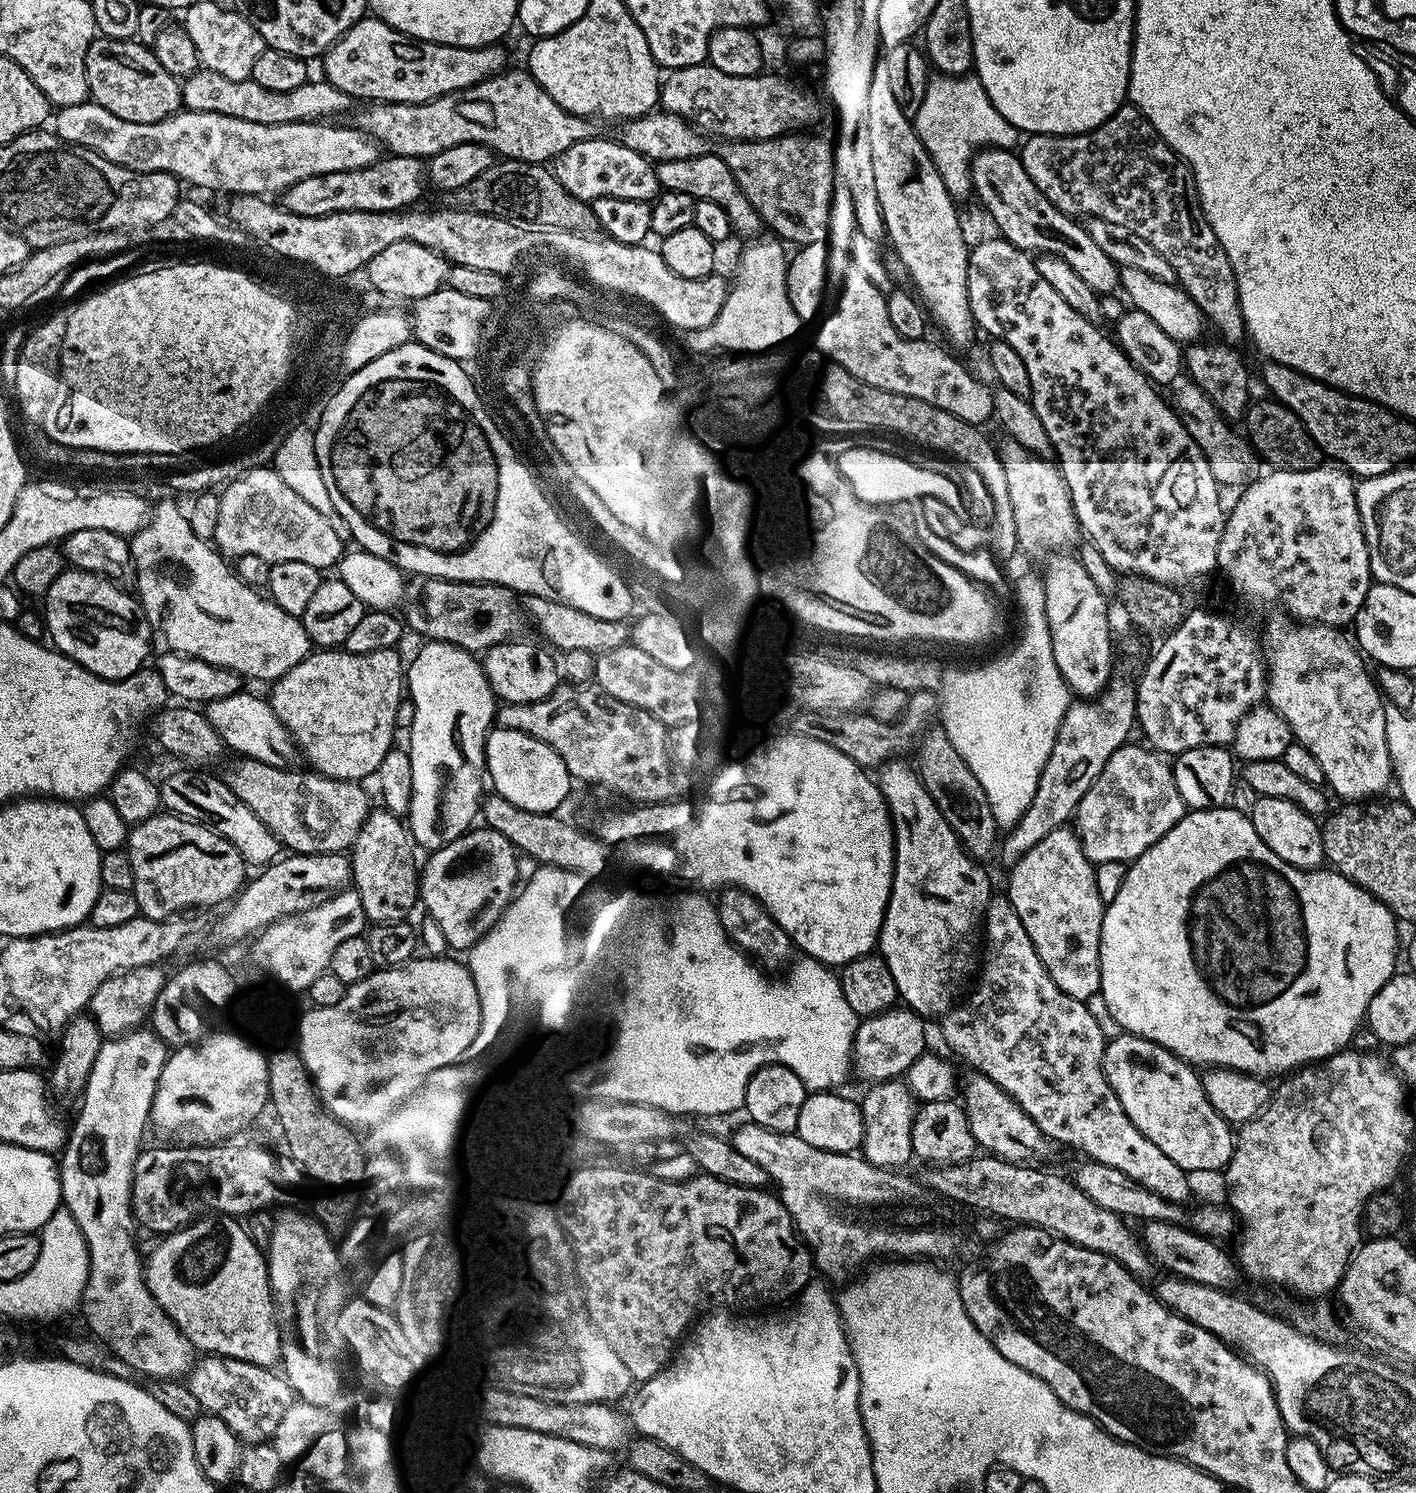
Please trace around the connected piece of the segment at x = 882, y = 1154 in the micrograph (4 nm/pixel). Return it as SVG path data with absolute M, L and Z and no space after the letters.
M897 1078L873 1083L862 1099L864 1114L864 1143L862 1155L865 1160L879 1168L900 1170L908 1159L913 1159L912 1127L916 1121L918 1100L903 1079Z

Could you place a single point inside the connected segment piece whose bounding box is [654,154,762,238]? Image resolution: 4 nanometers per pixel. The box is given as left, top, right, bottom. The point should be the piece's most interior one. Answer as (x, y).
(707, 177)

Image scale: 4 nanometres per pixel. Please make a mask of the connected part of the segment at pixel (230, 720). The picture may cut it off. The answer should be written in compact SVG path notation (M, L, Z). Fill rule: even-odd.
M241 690L230 694L230 698L218 698L206 705L206 715L210 726L218 730L225 749L236 751L237 757L249 756L252 760L266 762L270 766L287 768L298 756L292 735L282 726L282 722L272 709L271 703L252 692Z

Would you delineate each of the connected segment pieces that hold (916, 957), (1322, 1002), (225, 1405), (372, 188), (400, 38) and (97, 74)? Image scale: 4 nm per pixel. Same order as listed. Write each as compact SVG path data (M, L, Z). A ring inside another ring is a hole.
M903 759L891 761L883 769L884 777L879 777L878 780L880 793L888 801L889 809L898 817L899 823L900 820L904 823L904 828L908 831L908 845L905 848L903 845L902 859L892 882L892 900L888 903L888 914L884 918L884 931L881 933L878 948L894 974L894 982L898 982L900 1000L923 1018L940 1018L952 1011L958 1000L956 995L960 991L963 993L977 975L978 965L982 960L982 936L981 933L979 936L972 931L979 924L981 927L994 889L987 874L980 869L983 867L961 843L950 822L946 822L919 771L906 763L908 762Z
M1232 807L1189 811L1149 852L1131 861L1124 885L1107 905L1104 914L1100 939L1100 992L1125 1033L1146 1038L1193 1066L1236 1068L1240 1072L1269 1078L1275 1072L1288 1074L1301 1066L1323 1062L1335 1052L1349 1047L1352 1035L1365 1023L1368 1003L1397 971L1398 921L1382 901L1375 900L1341 872L1305 870L1282 862L1282 858L1262 842L1251 819Z
M211 1354L197 1359L186 1377L188 1392L210 1416L222 1418L245 1445L271 1441L278 1421L292 1404L294 1393L287 1379L272 1366L240 1360L236 1356Z
M389 155L358 170L342 170L314 178L302 178L282 193L282 206L303 216L325 216L335 212L399 212L407 209L426 189L426 168L417 157Z
M368 14L350 30L346 30L322 57L324 63L323 79L360 102L383 102L385 104L421 104L439 96L457 92L463 88L482 82L487 76L505 71L504 52L500 46L482 48L459 48L449 44L432 44L428 40L416 40L392 28L384 20L377 20Z
M97 35L86 50L86 82L89 97L106 110L110 110L110 114L118 114L118 118L126 118L126 122L158 122L165 120L167 116L173 116L182 108L181 81L162 67L162 62L158 62L149 45L140 44L134 38L115 40Z

